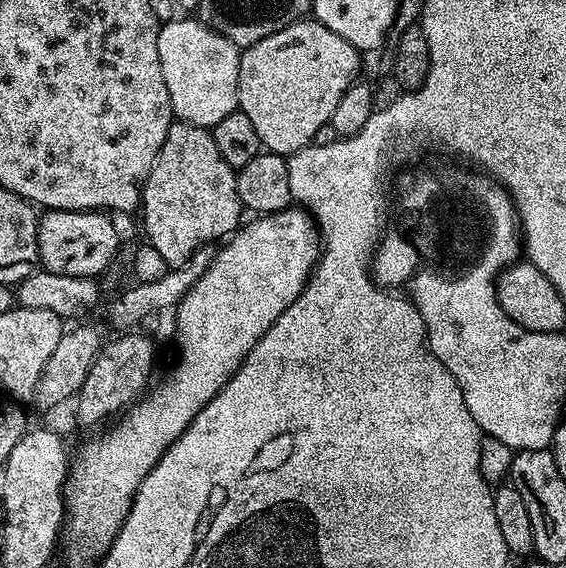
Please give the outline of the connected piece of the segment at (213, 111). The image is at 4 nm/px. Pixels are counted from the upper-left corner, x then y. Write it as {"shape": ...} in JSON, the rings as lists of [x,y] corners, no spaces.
{"shape":[[[196,17],[162,22],[157,36],[163,81],[167,81],[173,113],[180,122],[212,129],[227,117],[227,113],[238,110],[241,51],[232,41],[215,33]]]}

